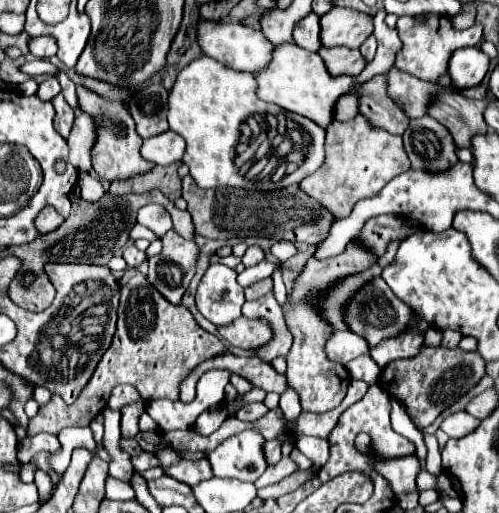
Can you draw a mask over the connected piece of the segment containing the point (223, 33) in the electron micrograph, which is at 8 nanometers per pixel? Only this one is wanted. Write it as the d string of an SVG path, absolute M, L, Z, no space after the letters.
M199 19L199 45L207 57L213 57L235 71L245 71L251 75L259 75L269 67L275 49L275 45L259 29L239 23L215 23L203 19Z

